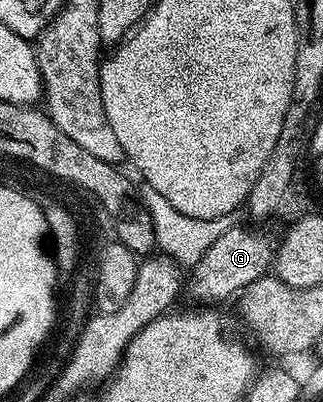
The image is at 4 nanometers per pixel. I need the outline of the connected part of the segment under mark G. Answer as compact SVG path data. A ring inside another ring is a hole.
M232 223L229 230L207 248L196 265L191 266L186 289L192 292L194 300L200 301L196 303L216 303L212 301L224 301L232 296L235 298L250 283L265 276L273 261L273 242L268 242L262 234L252 229L243 229L238 223Z

